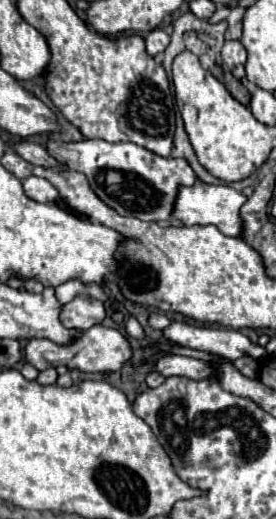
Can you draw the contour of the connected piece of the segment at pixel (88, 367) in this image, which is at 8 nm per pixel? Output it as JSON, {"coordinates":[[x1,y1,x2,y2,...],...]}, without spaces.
{"coordinates":[[95,325,87,331,83,331,79,337,69,341,67,345,57,345,49,339,29,339,23,347,23,355,27,363,31,363,35,369,45,371,47,367,67,367,67,369,79,369,85,373,103,373,103,371,119,371,125,361,131,359,131,345,129,341,117,331,109,329,105,325]]}

